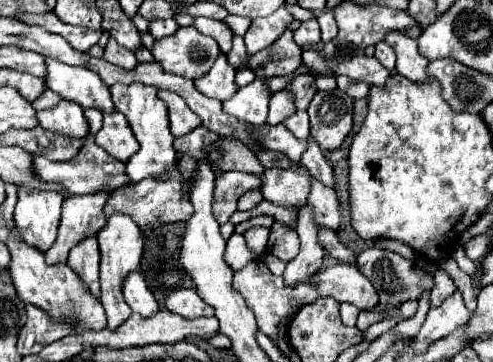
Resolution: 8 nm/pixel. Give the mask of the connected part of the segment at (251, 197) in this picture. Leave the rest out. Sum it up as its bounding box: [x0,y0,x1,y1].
[237,190,263,210]

